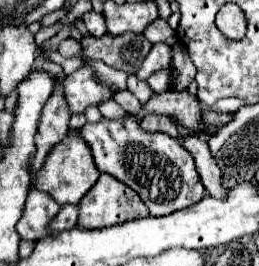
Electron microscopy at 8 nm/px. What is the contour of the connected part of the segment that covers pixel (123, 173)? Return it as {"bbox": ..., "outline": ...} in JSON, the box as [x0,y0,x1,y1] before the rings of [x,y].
{"bbox":[80,117,204,215],"outline":[[[134,117],[88,123],[82,127],[80,137],[90,145],[96,167],[134,189],[148,207],[150,215],[170,215],[202,199],[204,187],[196,175],[194,159],[178,143],[178,139],[172,139],[166,133],[146,133]]]}

